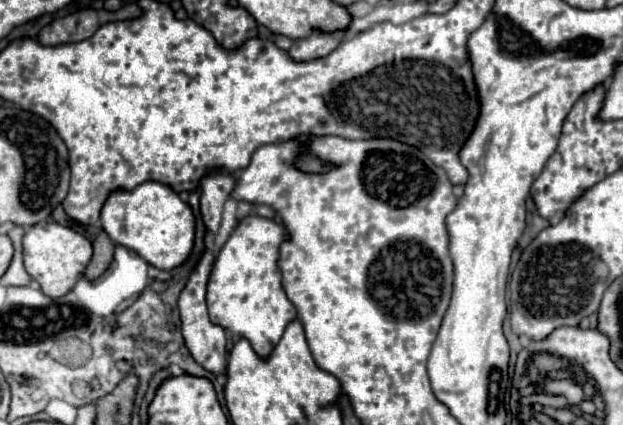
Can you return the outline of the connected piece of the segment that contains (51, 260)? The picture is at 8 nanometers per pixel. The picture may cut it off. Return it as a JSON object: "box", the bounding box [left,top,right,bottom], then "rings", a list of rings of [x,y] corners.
{"box":[22,223,92,299],"rings":[[[58,223],[32,225],[24,235],[22,247],[24,247],[24,267],[28,275],[40,285],[42,293],[54,299],[66,295],[76,285],[76,281],[82,277],[86,265],[92,259],[92,243],[74,229]]]}

